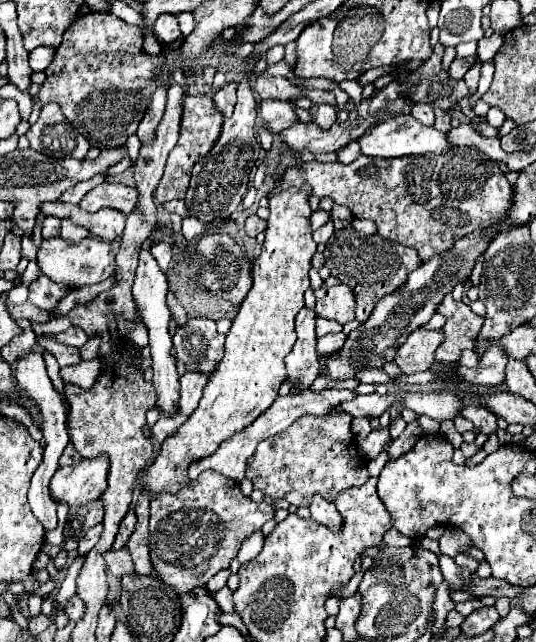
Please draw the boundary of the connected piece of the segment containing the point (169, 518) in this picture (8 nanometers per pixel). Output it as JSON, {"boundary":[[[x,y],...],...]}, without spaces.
{"boundary":[[[204,471],[180,493],[162,493],[150,501],[150,559],[166,585],[176,593],[188,593],[188,589],[206,585],[220,569],[228,569],[242,541],[272,517],[272,505],[254,503],[242,495],[236,481],[216,471]]]}

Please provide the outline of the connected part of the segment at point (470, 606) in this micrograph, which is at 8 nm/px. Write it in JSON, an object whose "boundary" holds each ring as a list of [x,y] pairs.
{"boundary":[[[476,599],[476,601],[464,601],[464,603],[458,603],[456,605],[456,611],[460,611],[460,615],[470,615],[472,611],[476,611],[476,609],[480,609],[480,607],[484,607],[484,605],[488,605],[488,601],[482,601],[482,599]]]}

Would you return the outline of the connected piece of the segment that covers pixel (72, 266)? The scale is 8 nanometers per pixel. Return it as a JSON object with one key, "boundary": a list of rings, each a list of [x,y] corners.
{"boundary":[[[62,237],[46,239],[38,251],[38,265],[40,269],[56,283],[63,283],[69,287],[92,285],[108,279],[116,271],[116,253],[120,249],[120,239],[102,241],[98,237],[86,237],[78,245],[66,243]]]}

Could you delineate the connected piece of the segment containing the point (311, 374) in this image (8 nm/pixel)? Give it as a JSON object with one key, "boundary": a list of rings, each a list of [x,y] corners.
{"boundary":[[[302,309],[296,315],[296,333],[298,339],[286,357],[288,381],[298,393],[308,391],[316,381],[318,373],[318,353],[316,353],[316,313],[314,309]]]}

